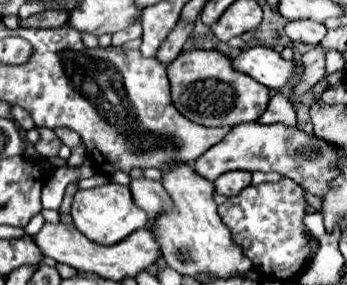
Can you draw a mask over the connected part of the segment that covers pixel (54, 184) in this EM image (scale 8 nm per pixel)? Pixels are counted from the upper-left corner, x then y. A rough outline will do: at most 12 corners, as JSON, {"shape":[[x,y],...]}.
{"shape":[[93,165],[61,167],[42,188],[42,208],[58,210],[65,187],[93,177]]}

